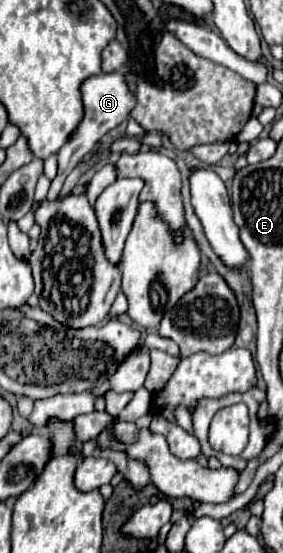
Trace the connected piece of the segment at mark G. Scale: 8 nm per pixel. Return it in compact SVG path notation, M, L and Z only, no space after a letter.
M115 71L115 73L101 73L101 75L93 75L89 79L85 79L85 83L81 85L81 95L83 95L83 107L85 107L85 115L83 115L83 121L79 123L77 131L69 137L69 141L63 145L63 149L59 151L57 155L57 161L59 161L59 169L57 169L57 175L55 179L51 181L51 189L49 189L49 197L53 199L61 187L63 187L63 181L65 177L73 171L73 167L87 155L93 151L95 143L99 143L99 139L115 129L119 123L123 123L125 119L129 119L129 113L133 111L133 107L137 105L137 99L133 95L133 91L129 89L125 77Z

